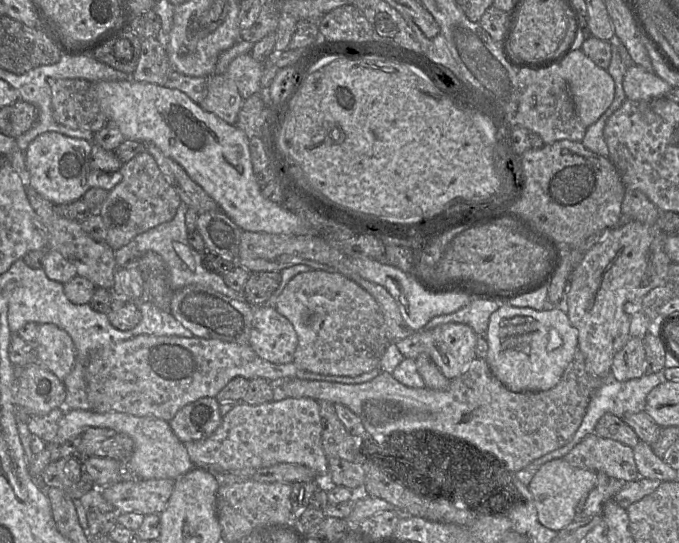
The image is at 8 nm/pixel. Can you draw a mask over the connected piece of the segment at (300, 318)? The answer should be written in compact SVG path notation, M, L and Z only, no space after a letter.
M311 269L295 275L278 296L275 309L292 323L297 333L293 363L299 370L358 376L379 366L389 344L378 303L341 273Z

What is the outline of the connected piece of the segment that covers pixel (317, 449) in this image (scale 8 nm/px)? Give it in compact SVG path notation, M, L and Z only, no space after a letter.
M286 397L259 405L238 402L209 437L184 443L195 467L208 471L264 468L278 463L304 465L327 480L328 459L322 448L319 402L312 398Z

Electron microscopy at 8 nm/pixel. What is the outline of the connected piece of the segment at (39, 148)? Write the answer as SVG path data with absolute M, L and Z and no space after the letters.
M45 132L35 137L25 150L28 185L55 205L80 199L90 188L91 142L57 132Z

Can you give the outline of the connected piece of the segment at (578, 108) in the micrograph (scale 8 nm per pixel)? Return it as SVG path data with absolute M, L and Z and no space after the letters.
M581 49L570 51L560 63L575 112L588 128L614 100L615 83L607 70L598 67Z

